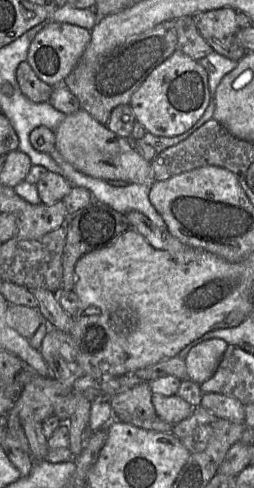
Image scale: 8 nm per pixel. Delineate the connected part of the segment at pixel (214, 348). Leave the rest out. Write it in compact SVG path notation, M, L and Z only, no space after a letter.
M220 338L201 342L190 349L184 358L187 379L197 384L210 379L215 373L228 343Z

